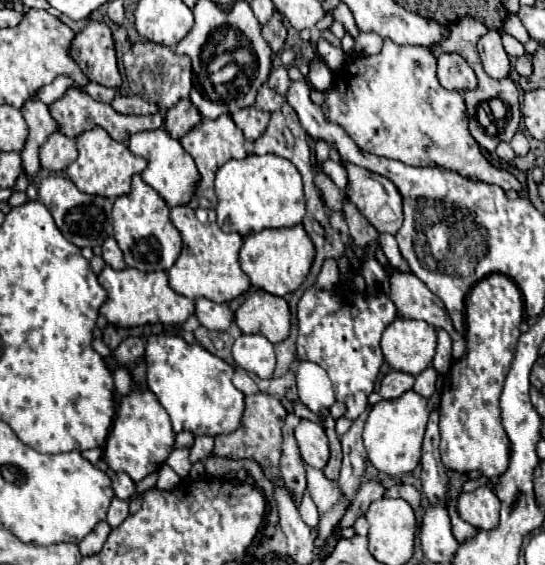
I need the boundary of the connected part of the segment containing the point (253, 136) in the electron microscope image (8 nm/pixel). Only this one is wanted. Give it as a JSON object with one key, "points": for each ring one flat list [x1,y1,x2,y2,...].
{"points":[[247,106,247,108,241,108,241,110,231,114,233,122,237,124,237,128,243,130,243,134,249,142,255,142,265,132,269,116,271,116,269,112,259,110,255,106]]}

